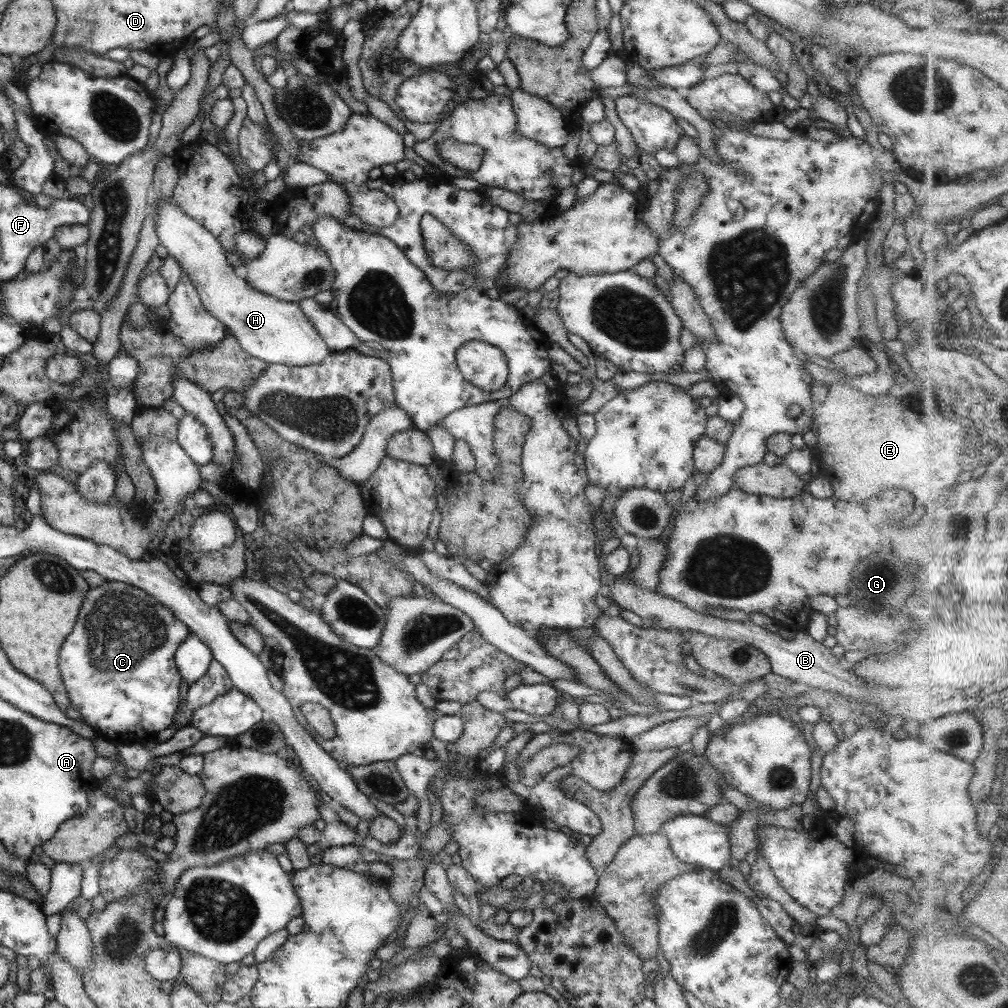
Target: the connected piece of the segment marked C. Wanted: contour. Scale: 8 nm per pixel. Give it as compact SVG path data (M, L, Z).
M111 581L93 590L89 588L79 608L73 632L60 646L57 656L57 668L70 706L76 708L85 723L97 731L135 734L135 738L153 737L157 731L170 726L180 706L181 678L175 668L174 654L188 634L187 626L176 619L171 610L139 588Z

